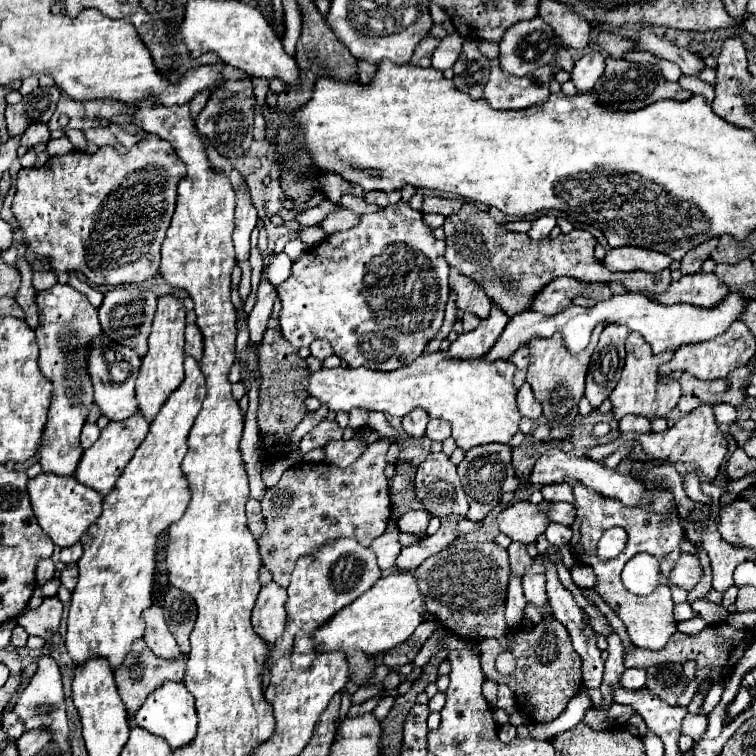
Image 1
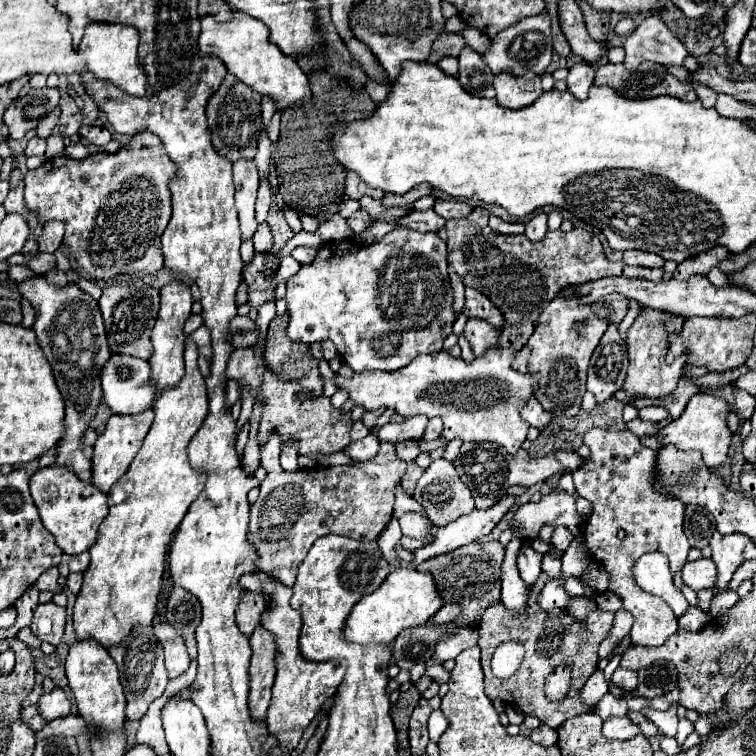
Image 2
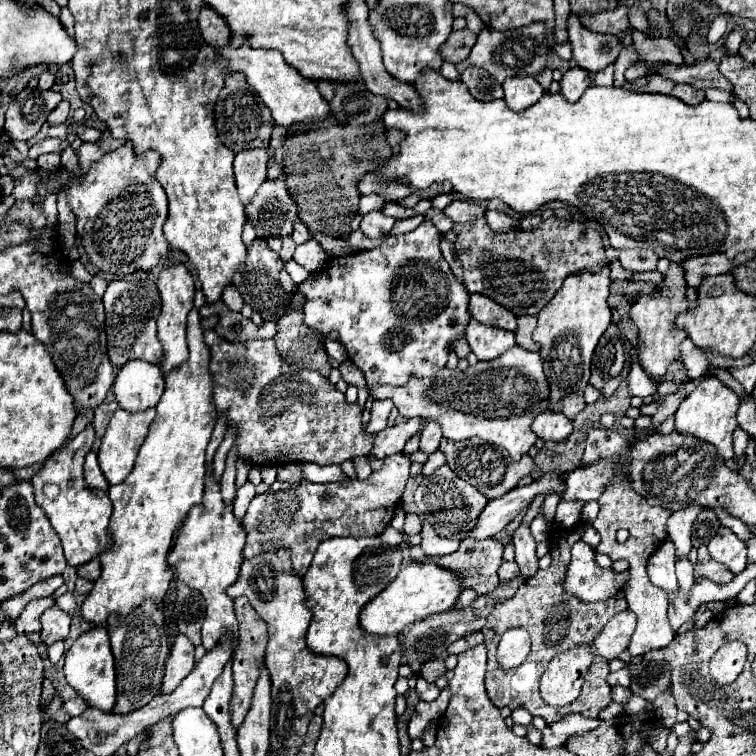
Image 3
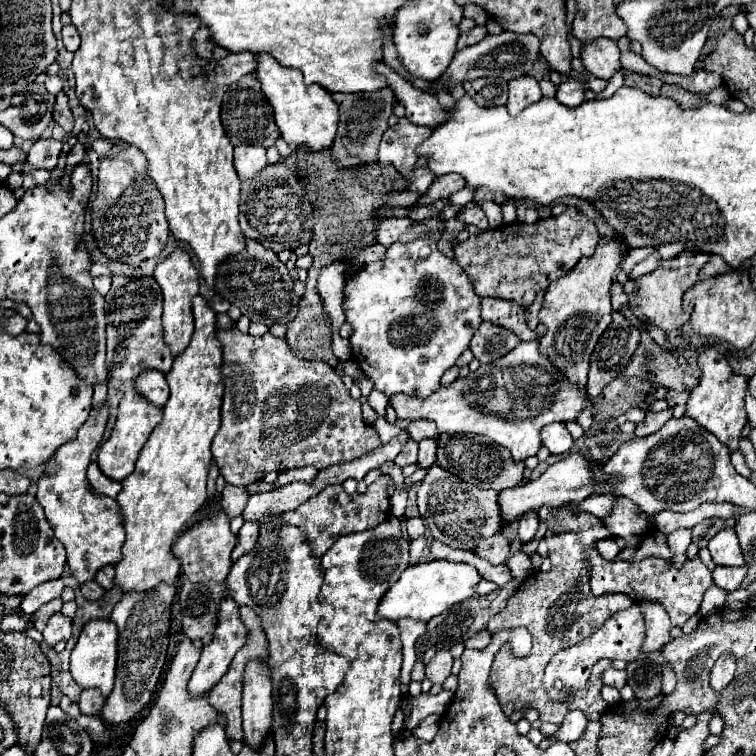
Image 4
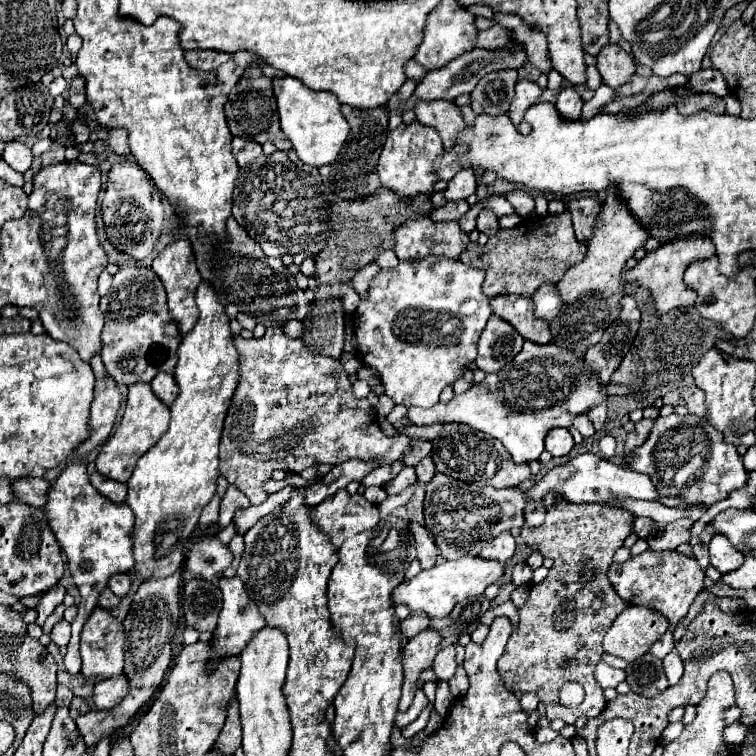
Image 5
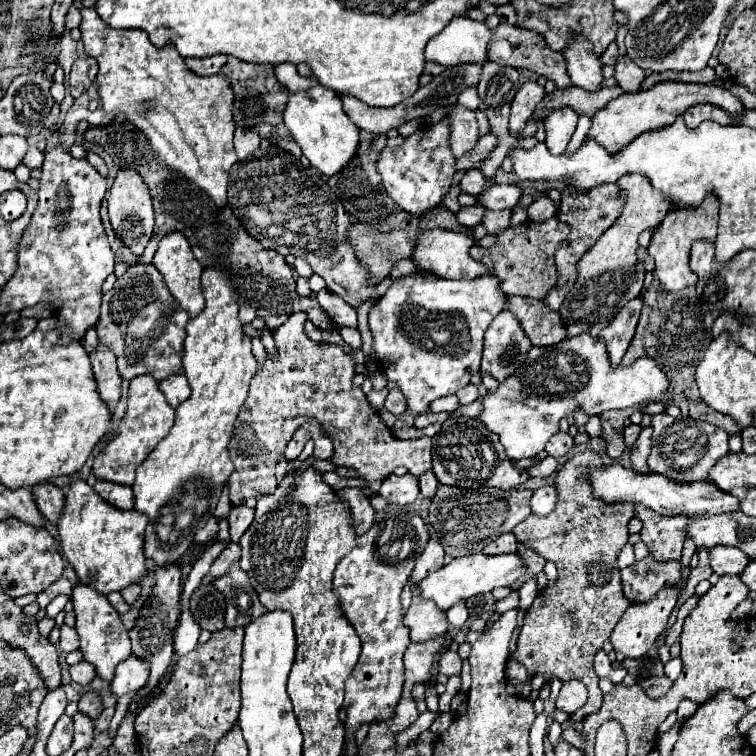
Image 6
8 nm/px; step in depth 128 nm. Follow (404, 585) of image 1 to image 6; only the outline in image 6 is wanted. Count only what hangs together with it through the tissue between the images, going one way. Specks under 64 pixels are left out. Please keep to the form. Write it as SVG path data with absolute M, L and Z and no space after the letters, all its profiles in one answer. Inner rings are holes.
M478 552L478 554L454 558L448 564L444 564L440 570L432 572L424 582L420 582L420 592L424 598L434 600L440 610L448 612L448 608L454 606L456 602L468 600L478 594L492 592L494 588L500 588L500 586L512 586L524 574L526 574L526 562L516 552L498 554L498 556L486 556L486 554Z

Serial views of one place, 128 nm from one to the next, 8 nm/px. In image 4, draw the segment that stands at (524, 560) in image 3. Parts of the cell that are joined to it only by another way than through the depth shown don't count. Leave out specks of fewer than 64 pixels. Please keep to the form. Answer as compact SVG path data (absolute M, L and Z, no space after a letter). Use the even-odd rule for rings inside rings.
M532 510L532 512L526 512L522 518L520 518L520 528L518 528L518 536L520 536L520 540L524 542L524 544L528 544L532 538L534 538L534 534L536 534L536 530L538 530L538 524L540 524L540 520L538 520L538 514Z

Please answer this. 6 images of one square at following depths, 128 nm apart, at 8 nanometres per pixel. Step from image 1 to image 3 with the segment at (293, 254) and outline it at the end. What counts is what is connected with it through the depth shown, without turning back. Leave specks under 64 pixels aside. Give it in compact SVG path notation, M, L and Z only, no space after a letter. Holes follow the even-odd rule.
M310 238L308 242L296 246L296 252L294 252L294 262L304 266L310 274L316 274L318 270L322 270L326 258L328 256L326 256L324 248L314 238Z

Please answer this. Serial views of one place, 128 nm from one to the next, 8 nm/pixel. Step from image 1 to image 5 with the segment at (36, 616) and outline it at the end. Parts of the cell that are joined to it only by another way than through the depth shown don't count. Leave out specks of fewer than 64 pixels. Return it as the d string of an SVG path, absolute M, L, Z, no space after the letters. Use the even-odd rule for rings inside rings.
M66 620L58 622L58 624L52 628L50 636L52 636L52 642L54 642L56 646L68 646L68 642L70 642L70 624L68 624Z

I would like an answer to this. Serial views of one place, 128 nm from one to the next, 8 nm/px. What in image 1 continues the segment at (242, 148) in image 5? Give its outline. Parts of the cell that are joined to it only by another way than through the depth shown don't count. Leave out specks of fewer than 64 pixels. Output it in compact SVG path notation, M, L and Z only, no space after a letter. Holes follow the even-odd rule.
M242 180L242 186L236 190L236 228L234 228L234 248L238 262L246 260L250 254L250 234L256 228L256 224L258 214L248 194L246 180Z

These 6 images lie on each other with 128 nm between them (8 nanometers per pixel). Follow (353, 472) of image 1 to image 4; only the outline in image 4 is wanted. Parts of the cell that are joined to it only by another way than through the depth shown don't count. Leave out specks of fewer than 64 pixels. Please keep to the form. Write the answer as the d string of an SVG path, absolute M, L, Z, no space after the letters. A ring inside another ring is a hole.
M382 476L374 484L368 486L366 494L352 494L352 496L346 494L342 486L326 488L324 492L320 492L320 496L308 500L300 508L292 510L292 512L286 512L278 518L268 518L268 522L284 520L284 522L290 522L294 526L300 526L300 530L306 532L308 538L310 538L312 554L316 558L322 558L324 552L328 552L332 548L334 540L338 540L340 536L376 528L380 522L384 522L390 516L390 496L386 492L388 482L390 482L390 476ZM244 522L244 526L242 526L240 532L238 532L238 544L236 544L234 552L232 552L234 562L236 562L240 556L244 556L246 552L250 552L250 550L254 548L256 536L258 536L258 526L260 526L258 522Z

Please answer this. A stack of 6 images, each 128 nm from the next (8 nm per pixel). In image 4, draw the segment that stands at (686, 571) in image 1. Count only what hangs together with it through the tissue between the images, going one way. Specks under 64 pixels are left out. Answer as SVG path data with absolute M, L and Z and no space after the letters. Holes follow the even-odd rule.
M744 564L744 566L740 566L740 568L732 568L732 566L718 566L718 568L714 570L712 578L714 578L714 584L716 584L718 588L732 592L732 590L740 588L740 584L744 582L746 574L748 574L748 566L746 566L746 564Z

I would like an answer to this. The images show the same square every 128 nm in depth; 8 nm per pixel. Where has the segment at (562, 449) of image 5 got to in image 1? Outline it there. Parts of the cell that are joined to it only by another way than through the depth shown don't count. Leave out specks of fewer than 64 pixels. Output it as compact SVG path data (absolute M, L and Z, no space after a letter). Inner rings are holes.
M524 382L522 388L518 390L518 408L520 408L522 416L528 416L528 418L532 418L532 420L540 418L540 414L542 414L542 404L534 398L532 388L530 388L526 382Z

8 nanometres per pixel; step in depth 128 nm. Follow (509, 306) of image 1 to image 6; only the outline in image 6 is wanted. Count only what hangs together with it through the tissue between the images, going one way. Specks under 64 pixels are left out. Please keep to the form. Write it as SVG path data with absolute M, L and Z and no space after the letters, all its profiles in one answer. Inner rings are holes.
M550 218L546 222L532 222L526 220L520 226L508 228L504 234L498 236L498 242L492 248L482 248L474 244L470 248L470 256L478 262L484 262L494 274L500 274L502 290L508 296L528 296L528 298L546 298L546 294L556 286L556 264L554 264L554 250L556 246L568 236L568 224Z

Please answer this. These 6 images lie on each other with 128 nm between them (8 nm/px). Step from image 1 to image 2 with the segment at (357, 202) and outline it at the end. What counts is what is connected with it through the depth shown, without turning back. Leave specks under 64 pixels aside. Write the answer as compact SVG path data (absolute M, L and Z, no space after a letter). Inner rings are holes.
M368 196L360 198L360 204L362 204L362 210L366 210L372 216L372 220L378 220L378 222L392 222L410 212L410 208L386 208L380 200L374 200Z

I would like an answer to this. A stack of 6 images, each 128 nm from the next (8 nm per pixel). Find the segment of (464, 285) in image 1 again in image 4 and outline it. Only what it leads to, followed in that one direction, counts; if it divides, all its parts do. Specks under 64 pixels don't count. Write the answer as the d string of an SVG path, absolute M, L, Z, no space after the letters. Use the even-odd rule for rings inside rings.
M482 298L482 320L512 330L520 340L538 340L540 336L526 324L526 308L514 300Z

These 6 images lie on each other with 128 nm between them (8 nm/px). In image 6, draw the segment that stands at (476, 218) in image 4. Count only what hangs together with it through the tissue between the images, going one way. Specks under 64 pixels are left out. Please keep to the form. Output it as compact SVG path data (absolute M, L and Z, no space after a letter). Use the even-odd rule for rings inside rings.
M488 210L484 216L484 226L488 230L488 234L500 234L506 228L510 228L510 218L512 218L512 210Z

